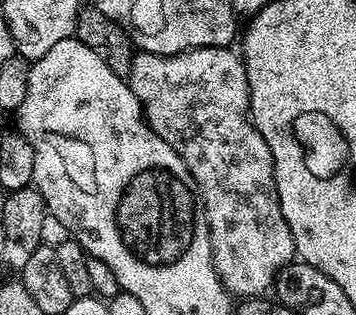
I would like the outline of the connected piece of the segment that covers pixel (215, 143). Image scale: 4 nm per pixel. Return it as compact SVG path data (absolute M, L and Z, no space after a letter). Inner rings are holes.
M203 47L202 49L189 49L185 53L175 55L155 55L154 53L134 52L131 71L127 78L131 91L135 99L139 99L142 109L145 111L145 120L149 123L149 128L153 130L156 140L166 141L169 146L187 163L187 171L191 171L193 181L197 185L197 192L201 198L201 204L205 207L205 223L209 226L209 238L213 248L213 266L223 283L223 287L230 295L237 299L248 299L264 294L277 278L277 273L290 261L294 260L295 250L293 247L293 236L287 227L287 219L283 219L283 211L279 207L279 195L277 194L277 184L273 174L273 156L271 147L257 134L257 128L253 126L251 114L249 112L249 83L247 81L247 71L245 62L232 48L226 47Z

